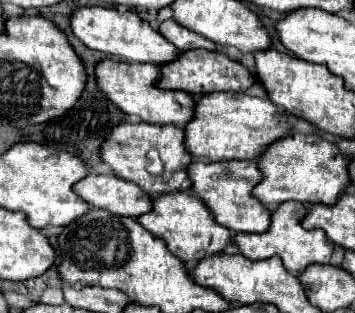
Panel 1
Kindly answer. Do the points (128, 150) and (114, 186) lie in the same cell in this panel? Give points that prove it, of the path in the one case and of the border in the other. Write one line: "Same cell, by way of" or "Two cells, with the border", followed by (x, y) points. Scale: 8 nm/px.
Two cells, with the border (116, 176), (139, 185), (151, 196)

